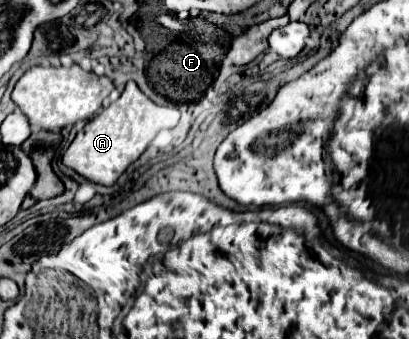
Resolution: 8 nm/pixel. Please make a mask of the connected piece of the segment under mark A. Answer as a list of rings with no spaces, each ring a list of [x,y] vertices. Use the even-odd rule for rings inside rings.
[[[129,81],[121,97],[95,115],[87,125],[77,133],[65,155],[61,157],[63,165],[99,185],[113,185],[119,175],[147,149],[151,139],[165,127],[173,127],[179,121],[179,111],[153,103],[135,81]]]

